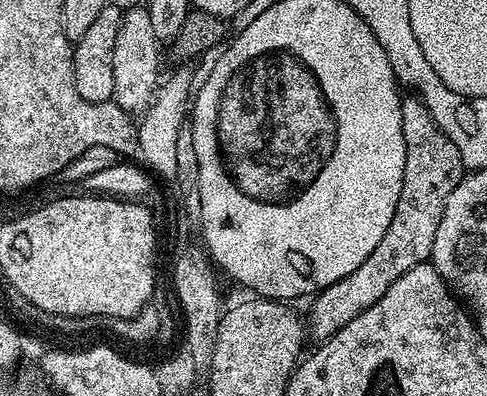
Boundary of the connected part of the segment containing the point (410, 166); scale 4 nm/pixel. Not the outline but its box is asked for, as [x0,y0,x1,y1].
[307,95,467,342]

